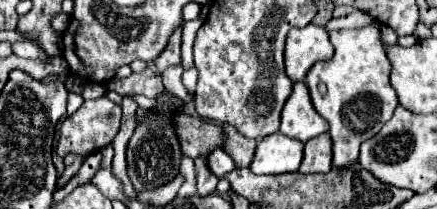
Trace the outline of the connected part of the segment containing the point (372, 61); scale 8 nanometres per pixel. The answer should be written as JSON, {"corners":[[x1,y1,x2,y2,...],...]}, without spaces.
{"corners":[[371,23,361,29,331,31,329,35,335,55,329,61,317,61,309,69,305,83,311,91,311,101,317,113,331,125,333,167,345,167,357,161,359,145,377,135,379,129,393,117,399,99,389,83,391,63,385,55,385,47,381,45,379,23]]}

